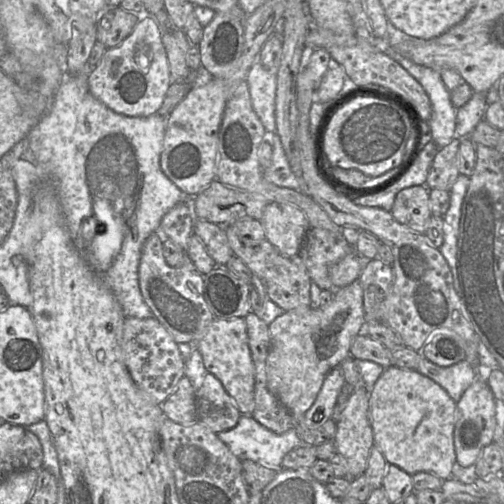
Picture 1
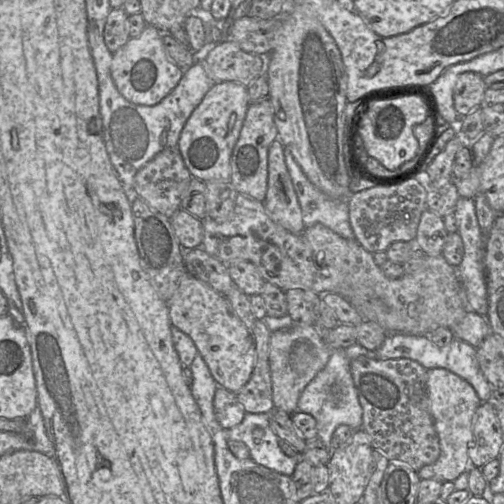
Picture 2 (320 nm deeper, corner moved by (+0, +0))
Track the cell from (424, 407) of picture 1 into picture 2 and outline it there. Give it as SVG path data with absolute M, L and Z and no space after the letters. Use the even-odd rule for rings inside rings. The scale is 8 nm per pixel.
M443 368L427 370L427 390L430 413L439 437L441 452L436 462L422 467L417 474L420 479L454 482L467 469L473 416L482 401L471 384Z

